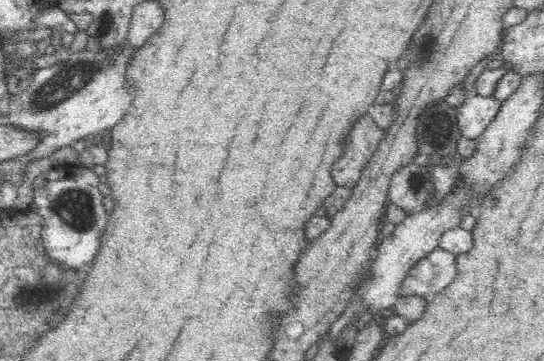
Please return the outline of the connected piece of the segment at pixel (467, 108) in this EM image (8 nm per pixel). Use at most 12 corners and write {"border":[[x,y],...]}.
{"border":[[467,96],[457,107],[460,135],[477,140],[502,102]]}

